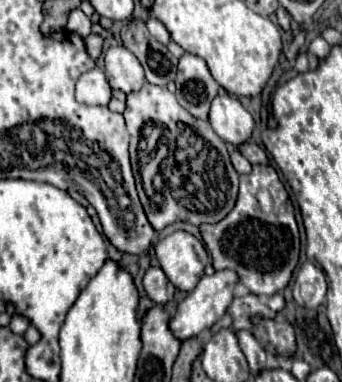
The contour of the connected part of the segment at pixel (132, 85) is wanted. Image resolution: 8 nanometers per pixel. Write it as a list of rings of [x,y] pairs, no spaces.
[[[110,46],[104,52],[104,74],[112,88],[122,90],[124,94],[140,90],[146,82],[144,70],[138,58],[124,46]]]

